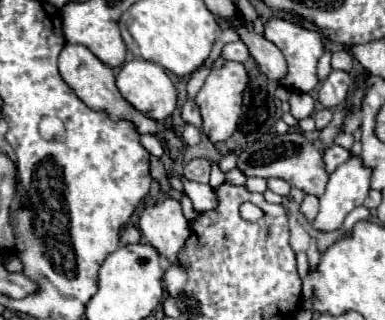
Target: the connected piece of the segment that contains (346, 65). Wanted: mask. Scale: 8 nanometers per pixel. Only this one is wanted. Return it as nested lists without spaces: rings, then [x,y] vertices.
[[[335,50],[333,56],[331,56],[331,66],[335,70],[345,70],[349,72],[351,66],[353,66],[353,56],[347,52],[347,50]]]

